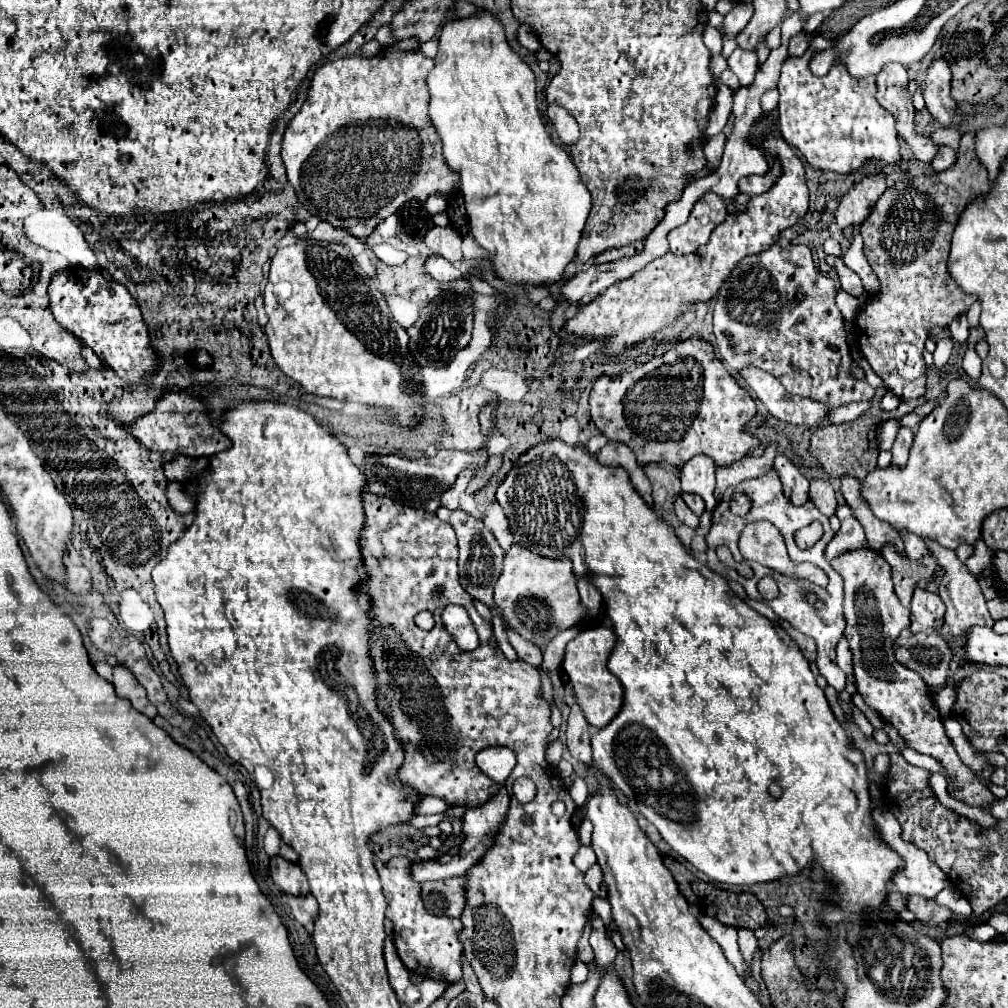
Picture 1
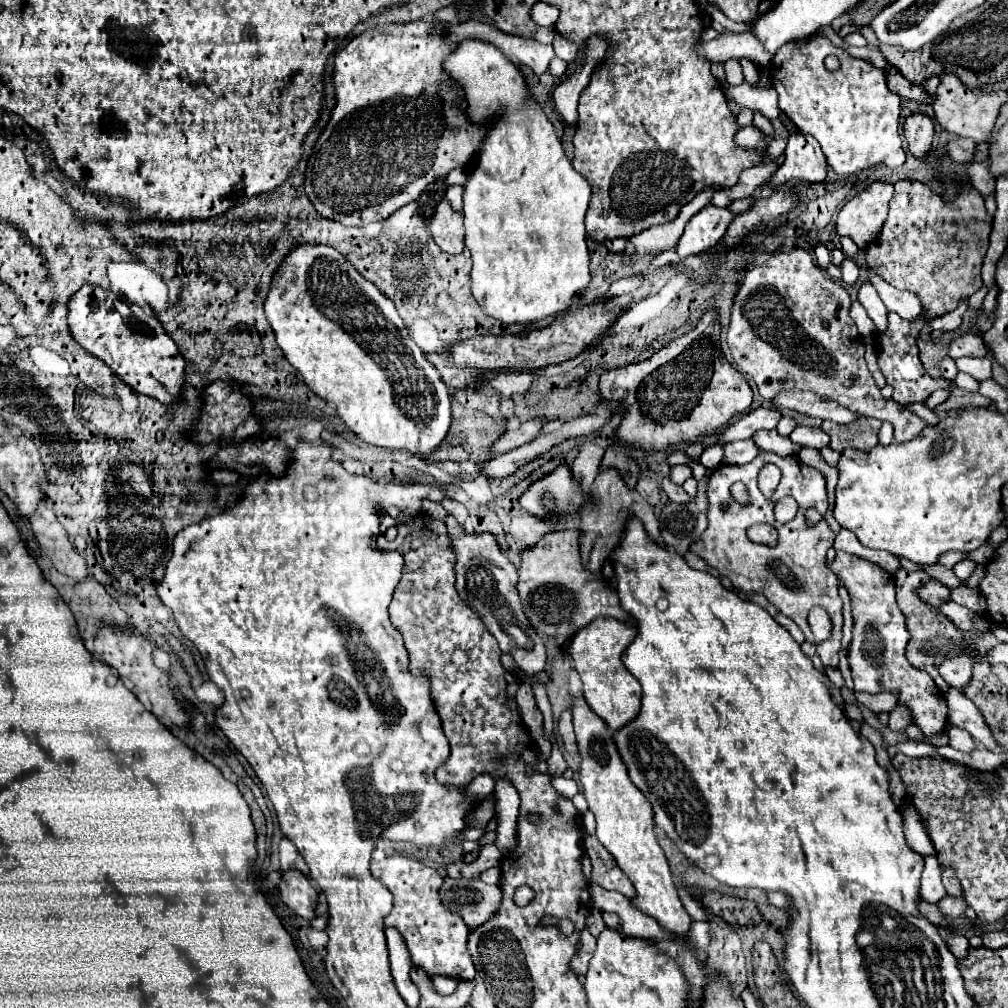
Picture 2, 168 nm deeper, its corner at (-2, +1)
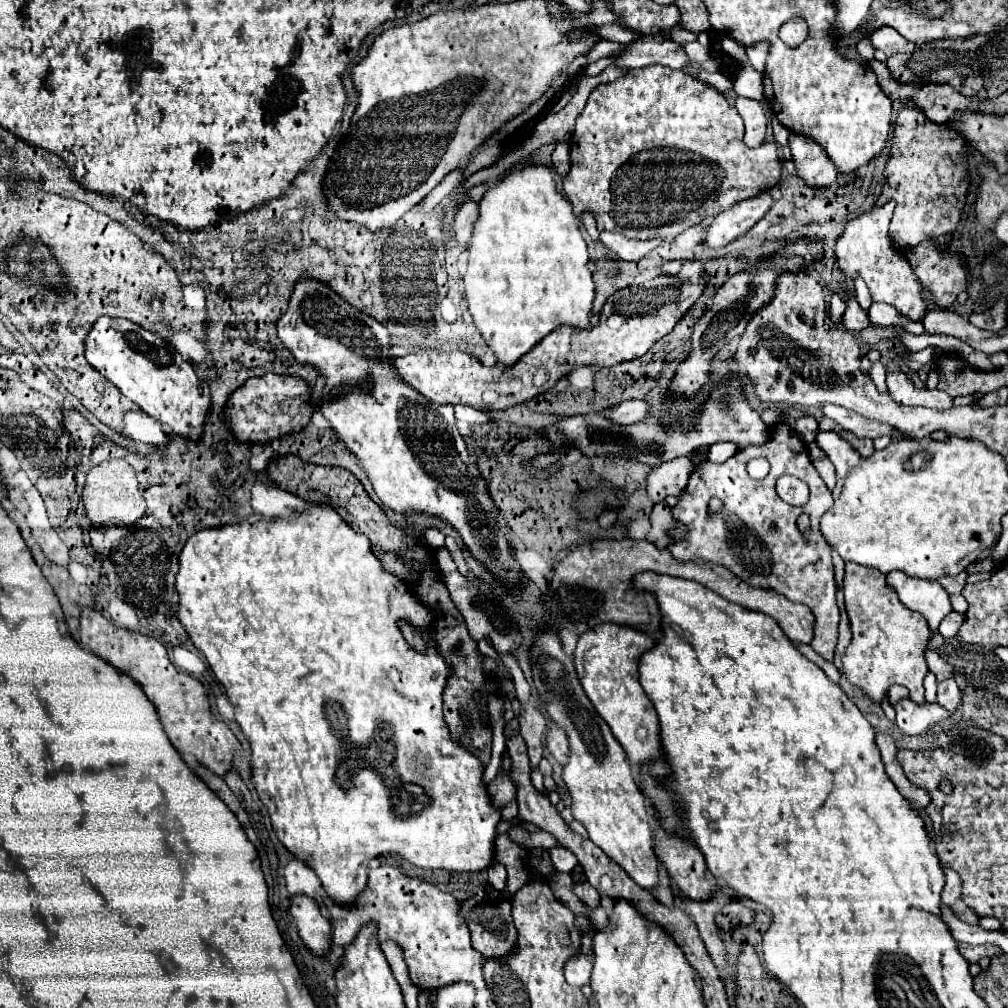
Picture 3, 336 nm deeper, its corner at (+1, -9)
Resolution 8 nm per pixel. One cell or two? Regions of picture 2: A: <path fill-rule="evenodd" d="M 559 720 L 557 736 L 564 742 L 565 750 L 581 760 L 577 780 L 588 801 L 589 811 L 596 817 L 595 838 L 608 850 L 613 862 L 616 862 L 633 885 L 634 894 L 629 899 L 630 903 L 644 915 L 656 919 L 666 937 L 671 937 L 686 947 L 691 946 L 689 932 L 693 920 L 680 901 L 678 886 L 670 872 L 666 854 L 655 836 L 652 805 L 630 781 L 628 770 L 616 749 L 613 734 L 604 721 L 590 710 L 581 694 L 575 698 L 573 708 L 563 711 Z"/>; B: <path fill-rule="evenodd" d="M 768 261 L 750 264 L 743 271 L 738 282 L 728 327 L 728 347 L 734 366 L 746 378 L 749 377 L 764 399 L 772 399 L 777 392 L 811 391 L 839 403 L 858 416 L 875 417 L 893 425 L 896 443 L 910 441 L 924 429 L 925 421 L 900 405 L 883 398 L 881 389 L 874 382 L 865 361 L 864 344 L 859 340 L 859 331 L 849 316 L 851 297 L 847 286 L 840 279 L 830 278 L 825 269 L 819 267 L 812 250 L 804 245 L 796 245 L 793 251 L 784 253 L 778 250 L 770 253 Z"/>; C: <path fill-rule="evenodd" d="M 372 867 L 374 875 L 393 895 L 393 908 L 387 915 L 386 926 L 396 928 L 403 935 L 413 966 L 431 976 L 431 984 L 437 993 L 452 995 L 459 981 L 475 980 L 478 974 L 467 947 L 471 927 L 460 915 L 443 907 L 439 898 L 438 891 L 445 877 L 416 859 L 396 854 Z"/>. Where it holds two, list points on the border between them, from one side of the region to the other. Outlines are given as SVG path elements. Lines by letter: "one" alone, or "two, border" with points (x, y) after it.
A: two, border (571, 709), (572, 724), (580, 758)
B: one
C: two, border (431, 977), (434, 975), (444, 975), (459, 980)

